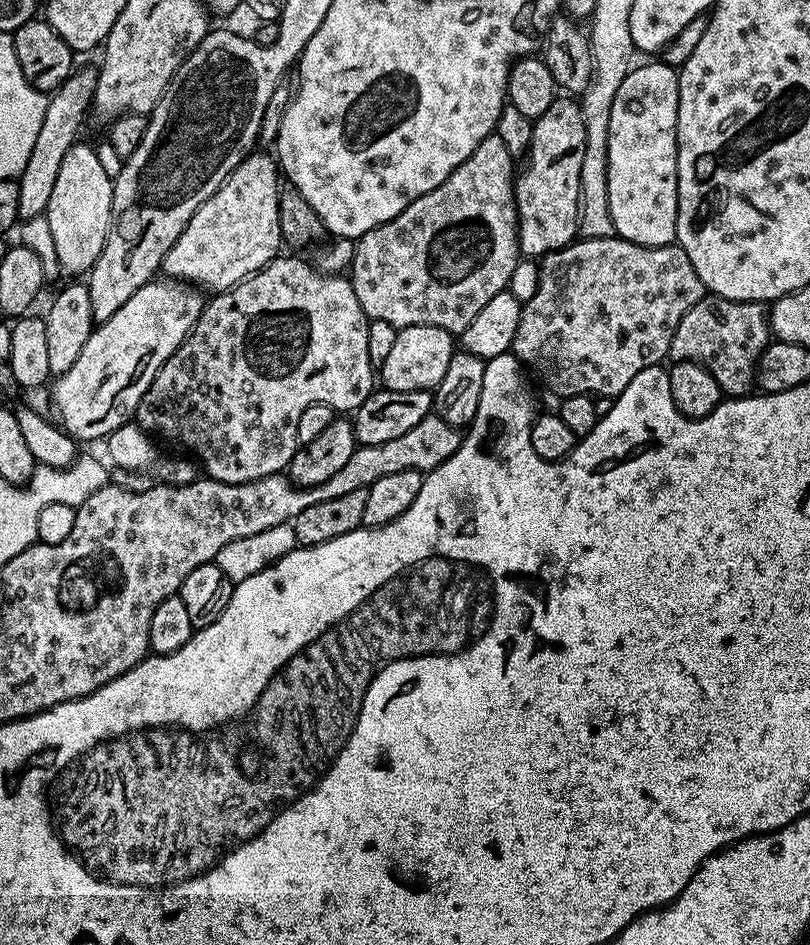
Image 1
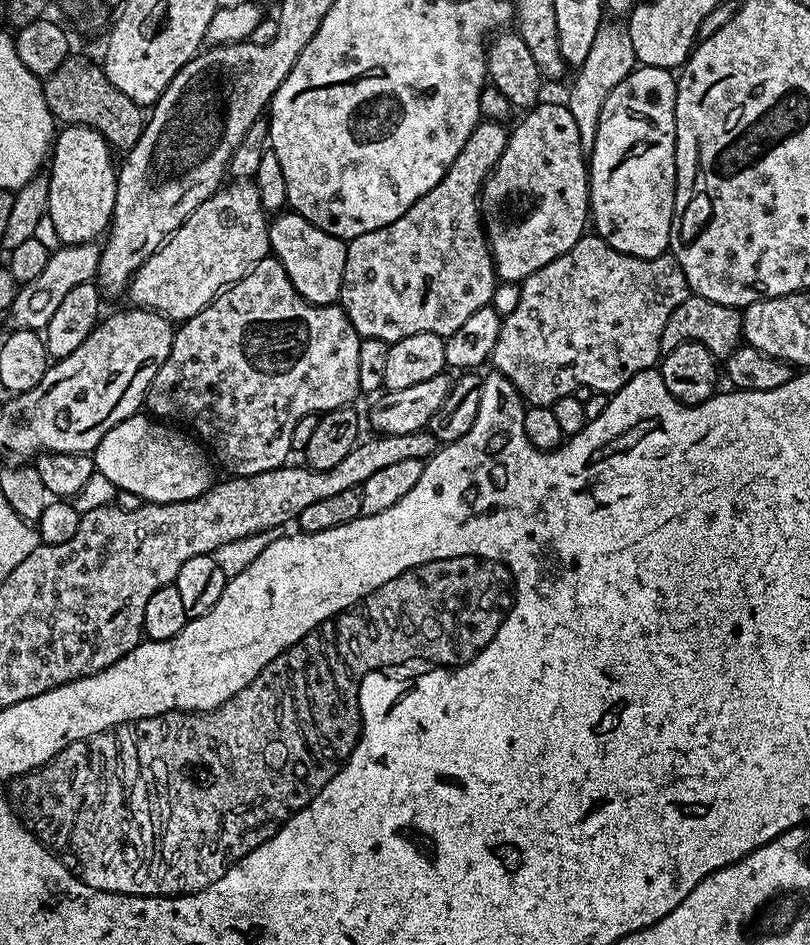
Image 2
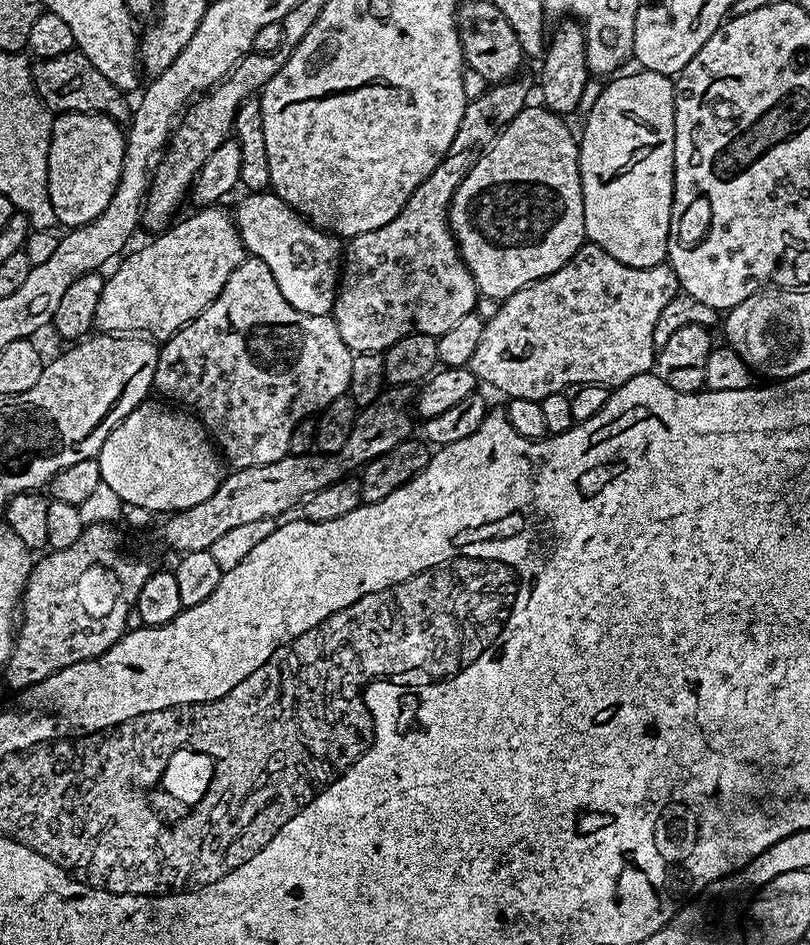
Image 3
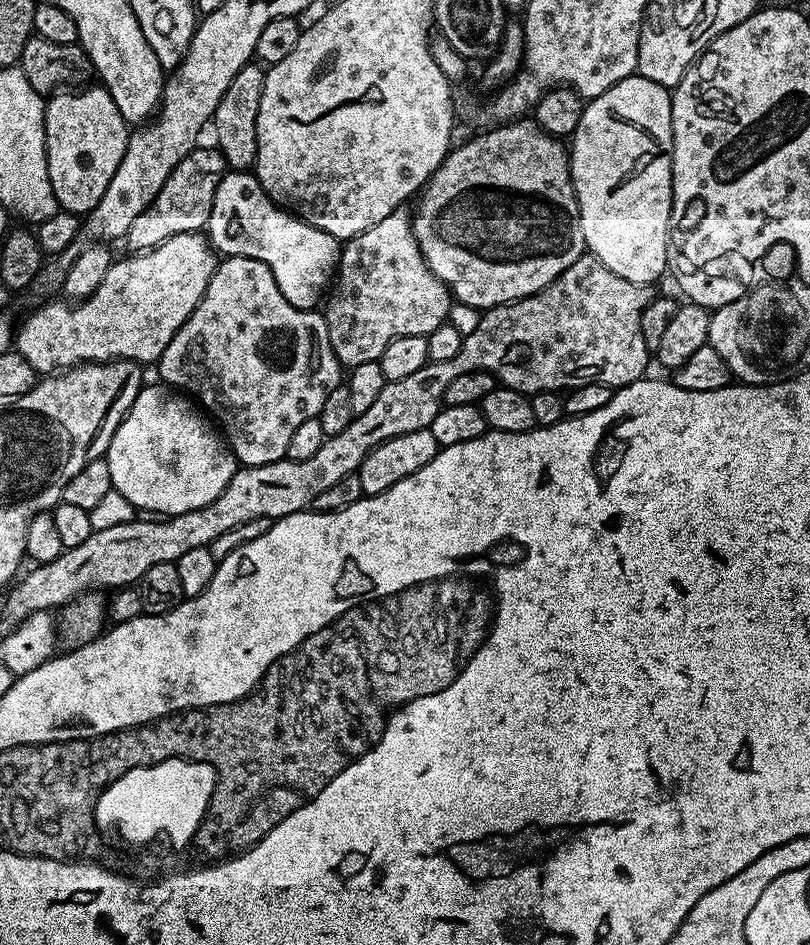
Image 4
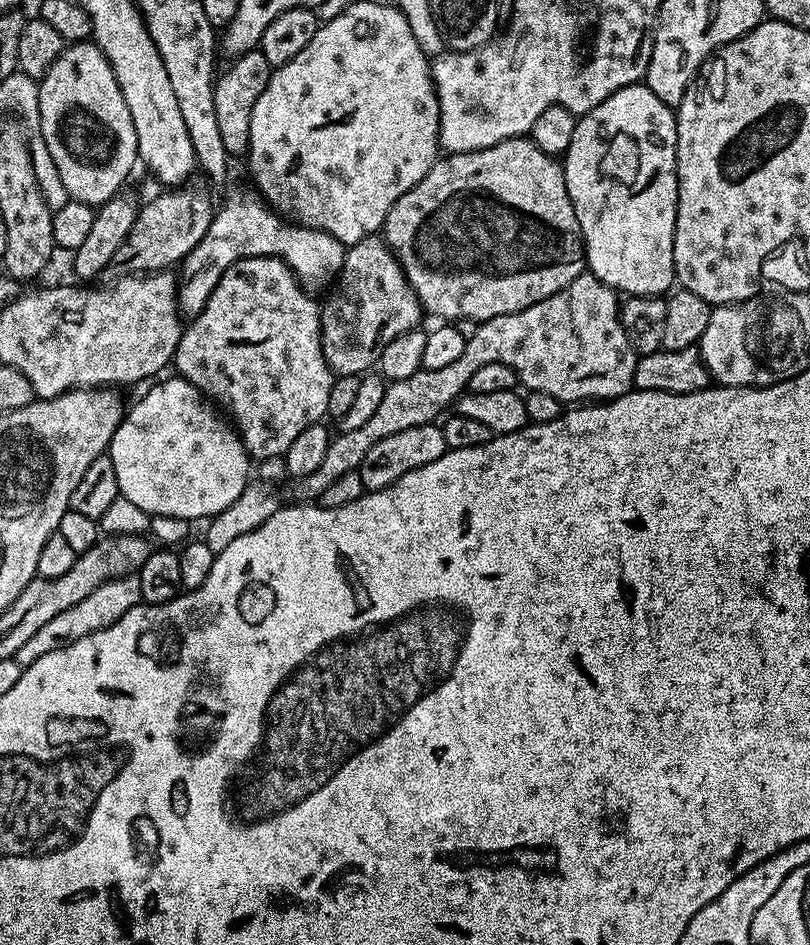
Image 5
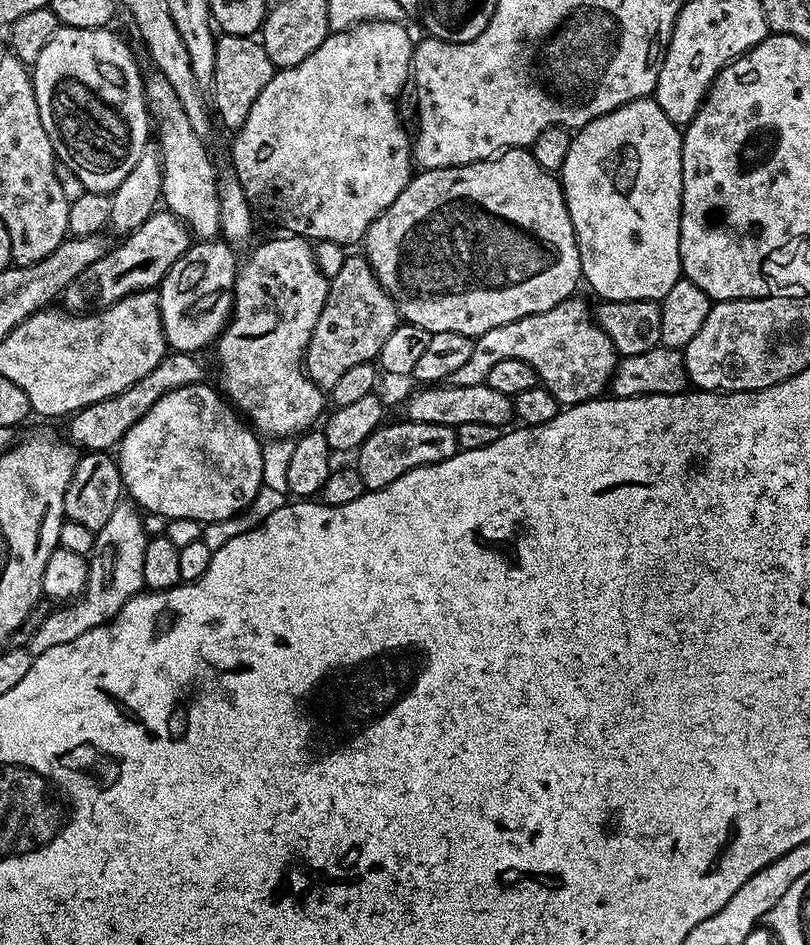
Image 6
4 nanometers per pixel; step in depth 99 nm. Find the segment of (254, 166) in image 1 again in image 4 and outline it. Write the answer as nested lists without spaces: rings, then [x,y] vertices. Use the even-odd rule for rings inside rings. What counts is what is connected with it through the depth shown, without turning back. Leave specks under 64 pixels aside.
[[[200,232],[180,234],[157,248],[149,248],[128,254],[125,260],[117,259],[110,266],[102,286],[94,290],[89,300],[76,303],[44,304],[36,308],[24,320],[24,325],[14,332],[14,348],[34,366],[37,374],[59,374],[78,364],[107,362],[110,360],[134,360],[141,366],[155,365],[166,350],[170,338],[190,318],[190,314],[204,297],[206,286],[218,263],[217,253],[208,242],[207,235]]]

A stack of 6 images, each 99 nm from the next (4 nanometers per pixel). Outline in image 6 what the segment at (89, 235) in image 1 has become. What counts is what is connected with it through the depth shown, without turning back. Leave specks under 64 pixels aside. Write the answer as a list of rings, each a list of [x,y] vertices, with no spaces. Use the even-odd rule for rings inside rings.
[[[57,27],[50,42],[42,46],[42,54],[38,54],[36,63],[30,68],[38,114],[50,138],[50,146],[57,161],[73,172],[86,192],[111,194],[122,178],[134,170],[134,162],[142,158],[144,149],[150,144],[150,113],[144,90],[145,79],[140,76],[127,44],[112,31],[111,27],[94,30]]]

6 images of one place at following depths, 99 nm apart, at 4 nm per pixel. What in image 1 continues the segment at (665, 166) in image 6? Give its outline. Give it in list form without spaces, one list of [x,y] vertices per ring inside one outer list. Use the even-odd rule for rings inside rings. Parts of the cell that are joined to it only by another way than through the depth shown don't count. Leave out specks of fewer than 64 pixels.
[[[663,62],[657,64],[644,64],[633,67],[629,72],[626,82],[622,82],[622,86],[618,86],[618,94],[614,94],[614,106],[610,106],[610,142],[608,143],[608,197],[610,198],[610,218],[612,219],[612,231],[619,236],[621,240],[629,240],[638,246],[666,246],[673,243],[676,238],[676,215],[678,214],[678,182],[676,181],[676,119],[678,118],[678,90],[680,89],[680,78],[675,67]]]

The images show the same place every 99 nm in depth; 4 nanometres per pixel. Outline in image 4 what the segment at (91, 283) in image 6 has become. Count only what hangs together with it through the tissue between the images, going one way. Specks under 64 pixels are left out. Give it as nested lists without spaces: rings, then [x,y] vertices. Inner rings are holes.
[[[197,146],[193,152],[186,154],[186,158],[182,158],[178,166],[174,166],[170,178],[166,178],[162,190],[158,190],[154,202],[146,206],[146,210],[142,210],[138,218],[134,218],[134,226],[130,226],[126,237],[126,244],[132,247],[129,249],[133,253],[142,252],[149,248],[157,248],[159,244],[180,234],[207,229],[218,182],[222,182],[227,171],[228,163],[215,146]]]

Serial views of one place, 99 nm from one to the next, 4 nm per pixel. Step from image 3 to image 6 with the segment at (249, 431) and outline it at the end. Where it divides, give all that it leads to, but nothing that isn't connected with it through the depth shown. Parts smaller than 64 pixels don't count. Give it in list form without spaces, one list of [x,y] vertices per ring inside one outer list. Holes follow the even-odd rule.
[[[280,234],[277,240],[268,240],[254,248],[247,253],[248,261],[241,268],[239,265],[235,273],[230,293],[232,317],[227,317],[224,329],[214,341],[216,364],[220,367],[218,388],[261,437],[294,438],[309,431],[315,425],[312,423],[316,419],[319,421],[326,412],[325,389],[319,388],[308,377],[302,365],[304,354],[308,351],[310,334],[328,297],[329,277],[320,272],[313,245],[302,236]]]

